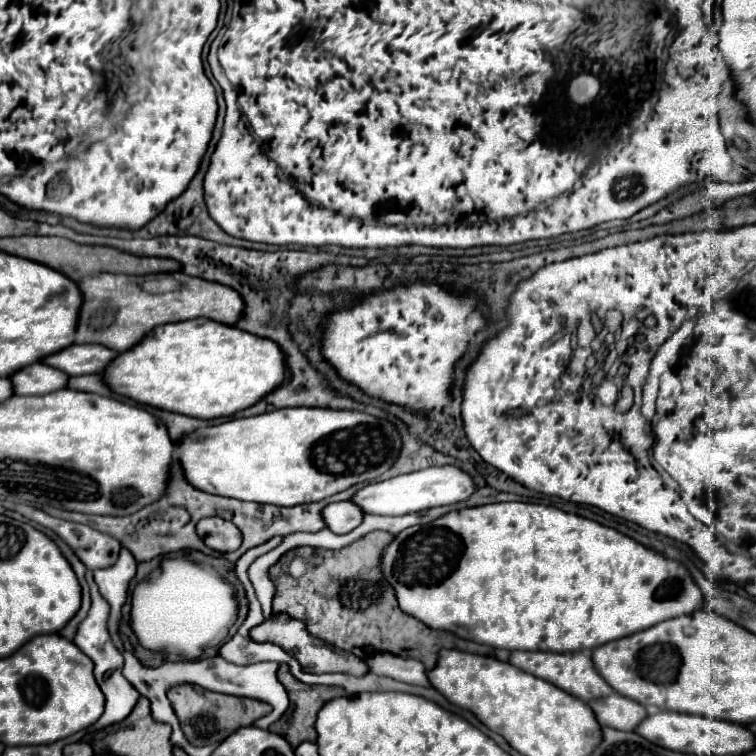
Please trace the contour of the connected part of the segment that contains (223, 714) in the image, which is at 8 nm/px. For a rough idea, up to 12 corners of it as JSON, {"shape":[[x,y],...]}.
{"shape":[[191,684],[167,692],[193,746],[267,716],[261,700]]}

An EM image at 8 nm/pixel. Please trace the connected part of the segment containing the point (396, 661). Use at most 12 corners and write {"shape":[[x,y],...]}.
{"shape":[[377,654],[369,672],[429,686],[425,666],[413,658]]}

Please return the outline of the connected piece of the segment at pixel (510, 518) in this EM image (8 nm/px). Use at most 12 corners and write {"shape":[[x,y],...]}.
{"shape":[[523,502],[405,528],[433,630],[579,652],[705,608],[687,568]]}

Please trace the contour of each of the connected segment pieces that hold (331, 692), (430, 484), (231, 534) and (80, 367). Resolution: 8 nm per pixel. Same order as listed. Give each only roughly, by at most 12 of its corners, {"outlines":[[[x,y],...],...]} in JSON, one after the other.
{"outlines":[[[289,666],[277,670],[289,710],[269,726],[293,748],[315,742],[317,712],[343,688],[301,684]],[[455,466],[371,482],[351,498],[363,514],[401,516],[467,500]],[[221,518],[197,522],[199,538],[217,552],[241,546],[241,532]],[[71,344],[41,362],[81,376],[103,372],[117,352]]]}

